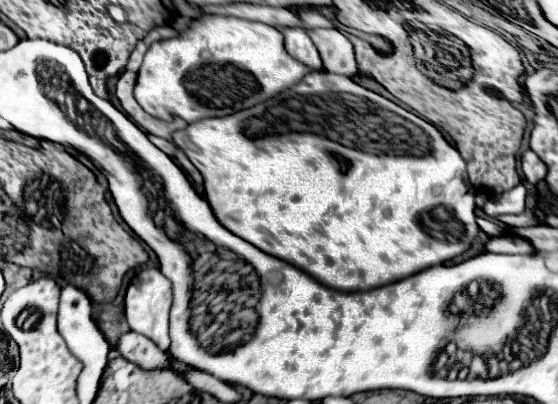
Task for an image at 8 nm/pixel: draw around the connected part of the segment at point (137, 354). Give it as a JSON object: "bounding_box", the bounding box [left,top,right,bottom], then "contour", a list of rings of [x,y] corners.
{"bounding_box":[116,332,172,370],"contour":[[[136,332],[122,334],[116,348],[126,360],[146,370],[172,368],[172,358],[168,356],[168,352],[162,352],[160,348],[156,348],[156,344],[152,344],[152,340],[148,340],[146,336],[138,336]]]}

